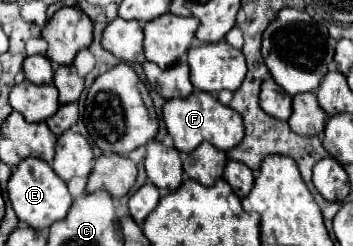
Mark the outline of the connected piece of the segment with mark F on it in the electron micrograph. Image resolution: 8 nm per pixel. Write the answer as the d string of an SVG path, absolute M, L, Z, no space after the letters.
M194 91L186 99L166 101L164 109L162 109L162 117L166 123L168 135L174 139L174 147L178 151L186 151L186 153L194 151L202 141L212 143L220 151L230 151L244 137L242 117L234 109L222 105L214 95L204 93L204 91Z

